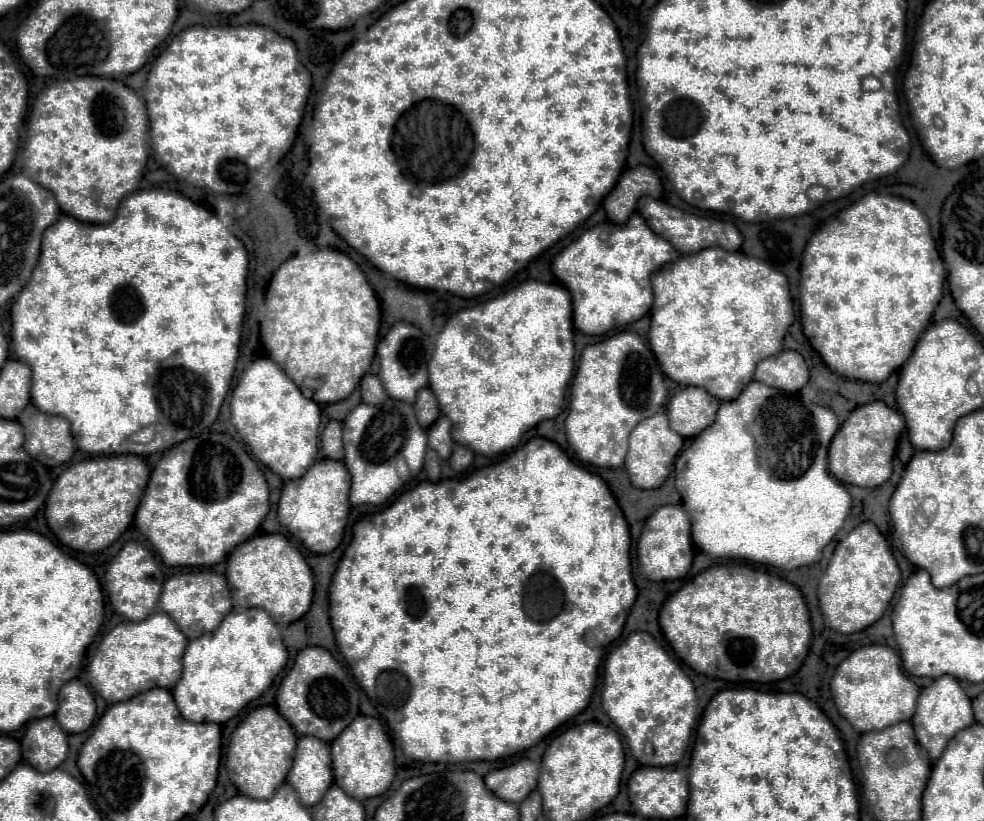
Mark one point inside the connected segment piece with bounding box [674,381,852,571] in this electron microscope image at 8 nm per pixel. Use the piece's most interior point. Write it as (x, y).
(739, 509)

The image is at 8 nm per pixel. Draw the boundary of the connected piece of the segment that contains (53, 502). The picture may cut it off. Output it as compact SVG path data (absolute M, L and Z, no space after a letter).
M138 455L92 457L70 465L54 483L46 501L46 521L62 545L96 553L112 545L130 525L146 489L150 469Z

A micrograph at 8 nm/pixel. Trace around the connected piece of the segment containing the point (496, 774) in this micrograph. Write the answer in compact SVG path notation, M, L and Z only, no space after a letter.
M520 759L510 767L494 769L484 777L486 787L504 801L522 803L538 783L538 765L530 759Z

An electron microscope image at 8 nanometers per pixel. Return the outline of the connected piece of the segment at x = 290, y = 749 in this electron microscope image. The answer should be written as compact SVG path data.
M261 706L247 713L232 733L226 749L226 771L230 781L240 793L252 799L270 799L284 783L290 767L298 737L290 723L282 717L275 706Z

